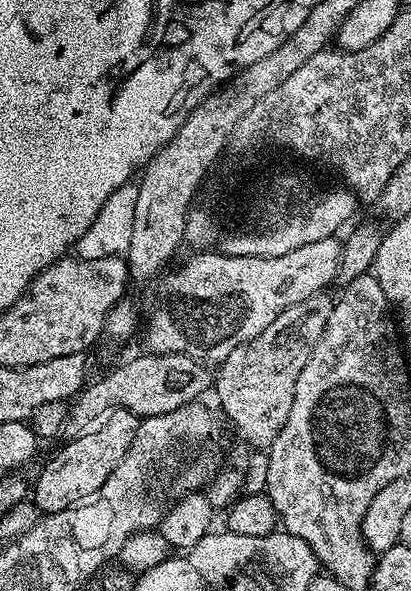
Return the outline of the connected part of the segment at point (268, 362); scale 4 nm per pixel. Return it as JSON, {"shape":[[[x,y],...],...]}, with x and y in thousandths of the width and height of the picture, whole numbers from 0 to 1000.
{"shape":[[[774,497],[737,504],[737,511],[718,518],[698,518],[630,572],[611,572],[611,579],[562,592],[526,624],[523,663],[528,657],[535,695],[608,751],[608,760],[650,761],[669,741],[679,741],[679,728],[689,728],[698,701],[708,701],[708,680],[718,680],[718,646],[727,646],[727,633],[737,633],[757,592],[766,592],[796,552],[796,538],[805,538],[810,511],[808,499]]]}

